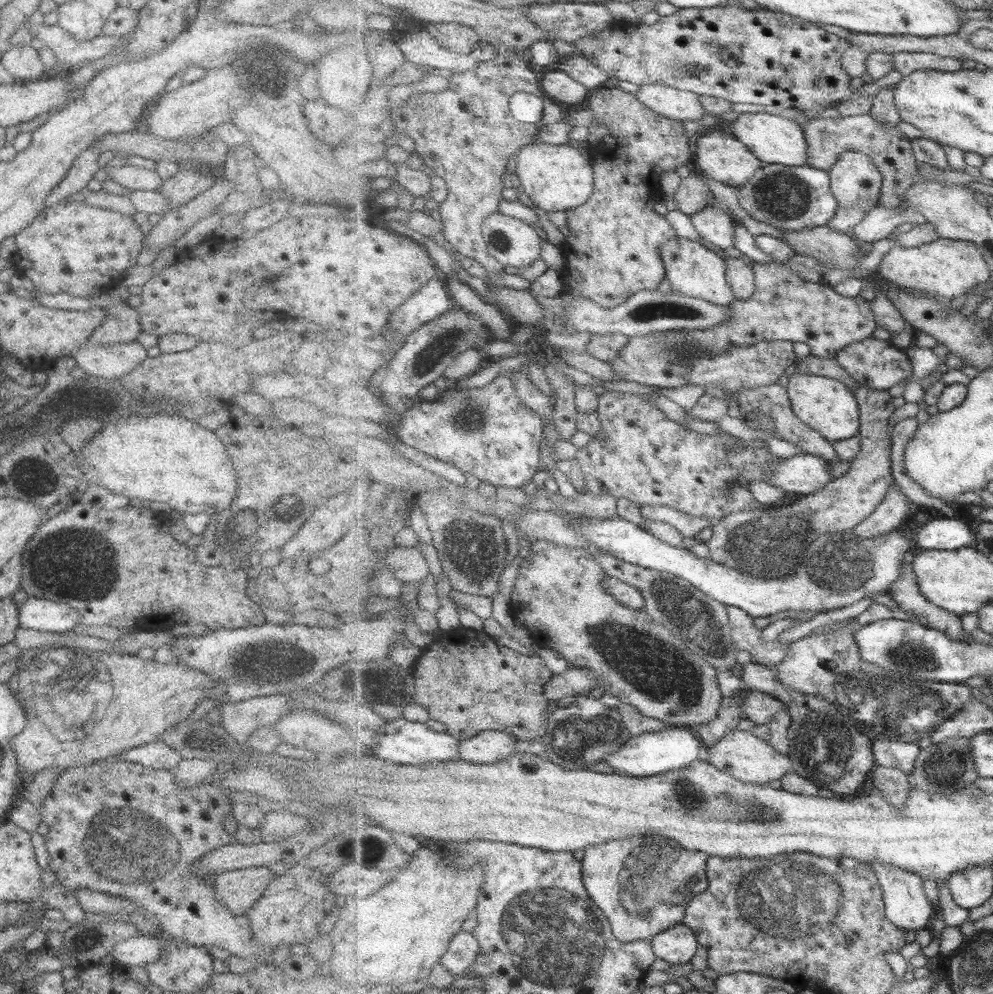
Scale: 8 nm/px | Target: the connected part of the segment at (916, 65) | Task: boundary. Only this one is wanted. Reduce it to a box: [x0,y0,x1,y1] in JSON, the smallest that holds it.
[895,52,964,77]

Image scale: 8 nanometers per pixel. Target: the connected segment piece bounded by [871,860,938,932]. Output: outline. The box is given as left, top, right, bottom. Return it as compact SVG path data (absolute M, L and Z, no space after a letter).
M874 860L871 864L885 889L889 919L904 930L914 930L916 932L920 929L928 930L930 924L933 922L933 917L937 913L938 907L928 898L922 876L916 874L916 872L902 870L898 866L894 866L894 864L880 862L880 860Z

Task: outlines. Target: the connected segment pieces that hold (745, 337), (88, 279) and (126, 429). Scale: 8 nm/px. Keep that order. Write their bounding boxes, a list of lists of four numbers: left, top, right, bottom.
[[612,263,880,389],[14,199,145,297],[77,409,238,514]]

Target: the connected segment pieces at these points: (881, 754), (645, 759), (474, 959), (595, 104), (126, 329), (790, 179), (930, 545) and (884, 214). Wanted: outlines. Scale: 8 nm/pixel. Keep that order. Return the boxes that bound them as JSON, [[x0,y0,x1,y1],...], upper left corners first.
[[874,740,921,776],[606,726,706,777],[442,931,481,977],[563,88,696,308],[90,301,142,344],[736,163,841,231],[915,518,977,551],[855,207,928,243]]

